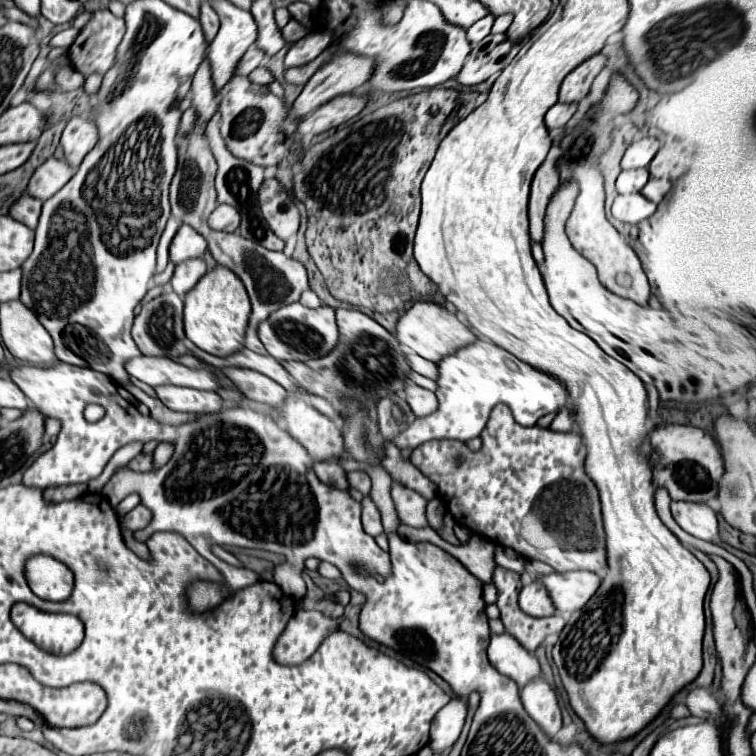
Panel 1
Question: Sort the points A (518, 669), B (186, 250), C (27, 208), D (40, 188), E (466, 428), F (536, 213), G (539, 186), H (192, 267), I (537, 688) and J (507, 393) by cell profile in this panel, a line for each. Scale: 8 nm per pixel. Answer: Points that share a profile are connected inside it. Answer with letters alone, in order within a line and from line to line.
A
B
C
D
E J
F G
H
I

